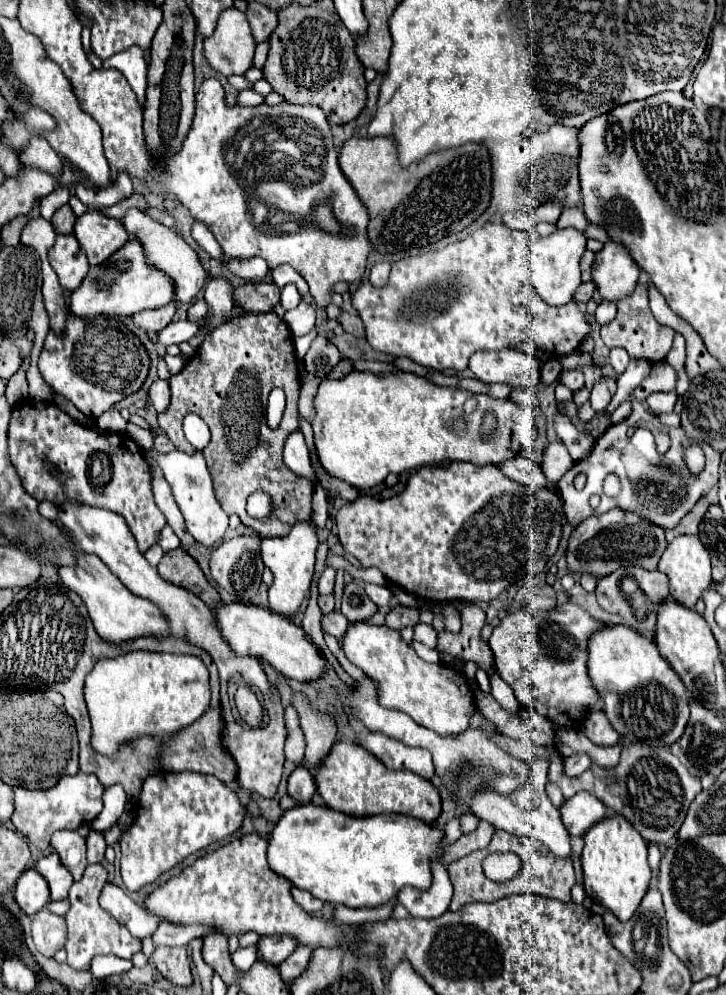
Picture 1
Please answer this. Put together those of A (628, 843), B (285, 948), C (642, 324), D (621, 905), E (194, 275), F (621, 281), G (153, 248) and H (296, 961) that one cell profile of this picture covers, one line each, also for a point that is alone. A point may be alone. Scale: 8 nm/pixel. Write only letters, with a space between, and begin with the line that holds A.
A D
B
C
E G
F
H

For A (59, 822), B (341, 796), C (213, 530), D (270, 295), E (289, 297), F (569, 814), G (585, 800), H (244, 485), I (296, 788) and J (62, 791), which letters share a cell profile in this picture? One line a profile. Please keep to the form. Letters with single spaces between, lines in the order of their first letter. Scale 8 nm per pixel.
A J
B
C
D
E
F G
H
I

